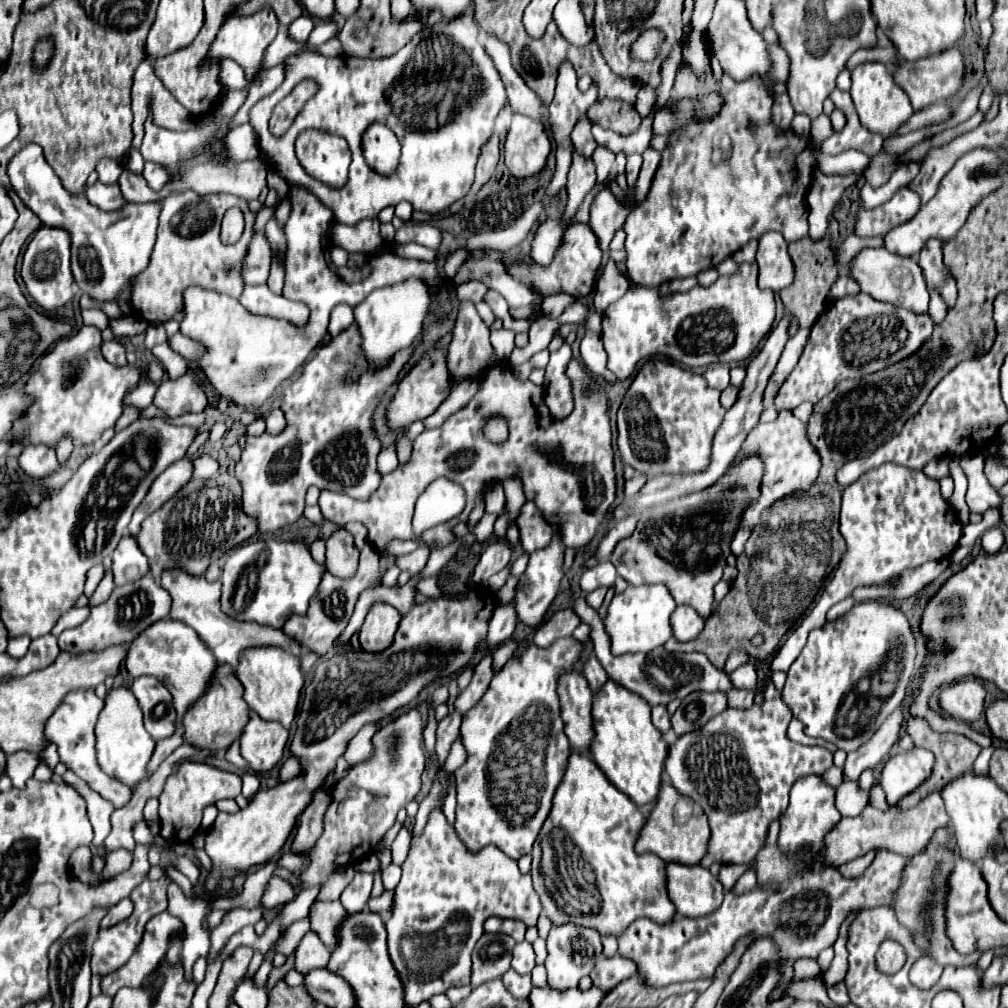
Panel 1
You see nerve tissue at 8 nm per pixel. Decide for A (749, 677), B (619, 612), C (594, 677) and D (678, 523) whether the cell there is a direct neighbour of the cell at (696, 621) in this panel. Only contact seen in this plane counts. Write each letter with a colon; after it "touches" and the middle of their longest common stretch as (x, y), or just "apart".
A: apart
B: touches (670, 616)
C: apart
D: touches (693, 608)

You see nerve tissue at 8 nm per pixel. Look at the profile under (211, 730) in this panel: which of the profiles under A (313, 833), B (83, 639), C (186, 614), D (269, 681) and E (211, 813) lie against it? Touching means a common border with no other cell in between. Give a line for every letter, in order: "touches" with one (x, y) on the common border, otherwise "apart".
A: apart
B: apart
C: touches (226, 663)
D: touches (242, 689)
E: apart

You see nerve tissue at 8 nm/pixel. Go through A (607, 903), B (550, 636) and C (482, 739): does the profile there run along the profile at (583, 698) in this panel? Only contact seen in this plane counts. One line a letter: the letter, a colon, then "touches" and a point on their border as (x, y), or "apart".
A: touches (580, 751)
B: apart
C: touches (559, 708)

